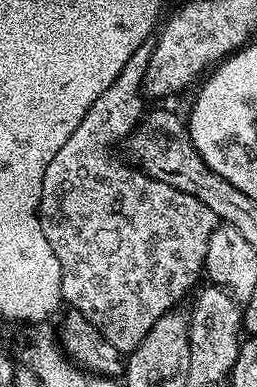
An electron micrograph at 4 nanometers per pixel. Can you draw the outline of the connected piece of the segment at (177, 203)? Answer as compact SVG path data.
M152 40L135 47L131 59L123 63L123 71L115 75L115 83L91 103L91 111L83 115L83 123L71 131L71 139L47 163L41 188L41 226L47 243L51 243L51 251L55 251L55 259L59 259L62 302L70 310L81 312L123 355L139 347L143 335L198 288L197 280L205 273L207 243L211 243L211 235L219 224L215 211L207 203L199 203L195 195L159 183L132 164L124 165L113 154L113 148L140 126L147 112L143 86L152 54Z

